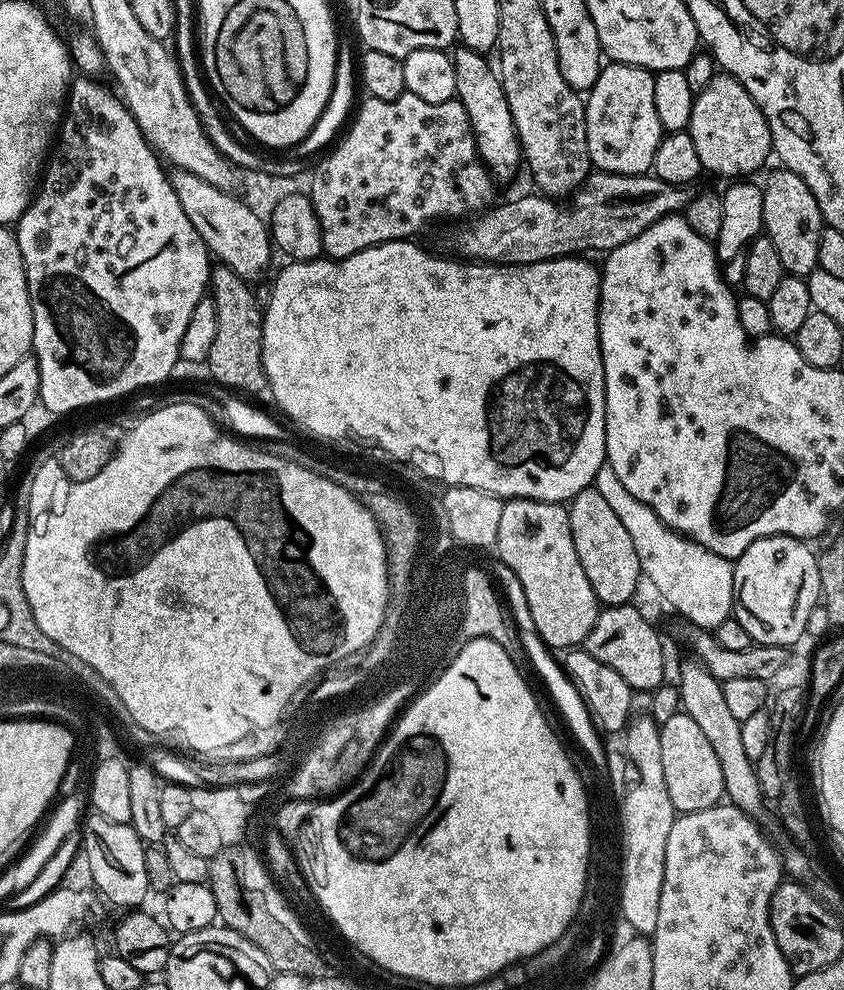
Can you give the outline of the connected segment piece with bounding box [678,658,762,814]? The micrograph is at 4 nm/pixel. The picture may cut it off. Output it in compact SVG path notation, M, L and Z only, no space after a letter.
M688 658L688 661L680 668L678 687L682 711L690 718L694 718L694 723L702 729L702 735L710 741L714 754L718 754L718 762L722 766L725 797L742 811L756 814L762 803L756 766L752 760L746 758L746 750L742 747L741 721L734 718L726 706L721 681L716 680L714 674L706 670L706 666L702 666L695 659Z

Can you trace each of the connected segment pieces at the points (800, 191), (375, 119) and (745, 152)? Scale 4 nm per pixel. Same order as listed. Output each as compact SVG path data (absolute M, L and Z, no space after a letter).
M783 166L777 169L777 172L770 173L768 181L763 181L762 184L762 232L770 238L770 242L774 242L778 258L782 258L785 273L807 278L818 267L818 242L826 226L824 215L818 210L818 202L814 194L810 194L810 186L806 186L802 177Z
M405 90L393 100L368 98L365 101L360 109L355 109L346 128L348 133L339 137L340 145L317 166L312 176L310 195L322 230L325 257L345 260L370 246L416 238L435 220L456 222L493 207L497 199L492 189L494 177L480 160L470 118L459 99L425 102L418 94Z
M718 74L701 92L695 93L690 110L690 122L687 129L690 138L694 138L694 146L698 149L698 162L705 173L713 172L716 176L732 176L728 178L748 178L751 172L756 172L768 156L773 155L772 135L770 126L762 114L762 110L750 98L750 94L736 79L727 74Z

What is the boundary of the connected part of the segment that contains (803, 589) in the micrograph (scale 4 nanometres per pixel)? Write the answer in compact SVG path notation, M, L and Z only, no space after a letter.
M763 536L755 540L742 555L734 560L734 590L737 592L734 618L742 622L746 634L758 644L792 646L799 636L806 633L810 610L822 600L817 553L807 548L803 539L794 536Z

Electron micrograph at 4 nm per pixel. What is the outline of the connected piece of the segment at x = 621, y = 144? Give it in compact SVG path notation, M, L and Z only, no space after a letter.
M608 62L603 65L598 74L598 78L594 82L594 86L589 88L586 93L584 102L584 113L586 114L586 146L588 147L588 156L592 159L593 169L601 172L609 172L610 174L626 174L627 176L643 176L652 172L652 163L654 162L654 154L658 150L660 141L665 135L662 125L658 122L658 110L654 110L654 75L647 68L639 68L638 66L630 66L629 64L617 64Z

